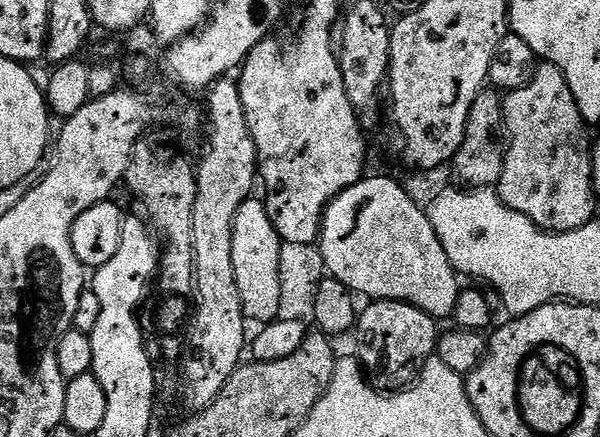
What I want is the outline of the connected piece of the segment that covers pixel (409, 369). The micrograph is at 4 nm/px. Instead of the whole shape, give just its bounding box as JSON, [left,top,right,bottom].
[355,299,439,393]

